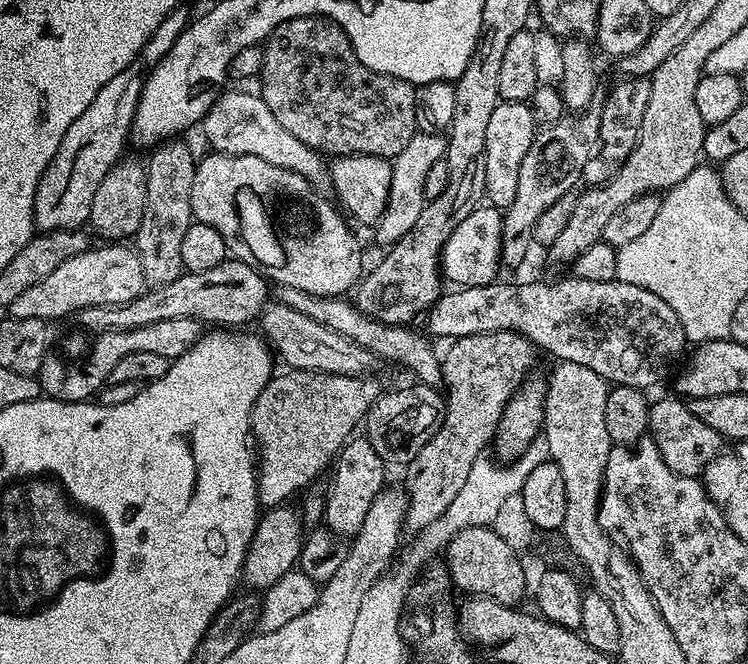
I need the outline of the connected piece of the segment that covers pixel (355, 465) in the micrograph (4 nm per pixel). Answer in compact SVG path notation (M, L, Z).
M353 438L345 444L343 452L334 461L334 471L331 473L332 489L326 492L324 501L323 523L330 531L345 538L355 536L366 522L366 514L370 506L374 506L374 498L378 498L378 494L386 487L384 468L386 469L386 462L368 439Z

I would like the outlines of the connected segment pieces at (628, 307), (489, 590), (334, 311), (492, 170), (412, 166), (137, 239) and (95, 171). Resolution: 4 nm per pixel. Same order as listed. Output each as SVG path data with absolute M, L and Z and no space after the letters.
M569 275L569 280L556 280L553 284L500 284L493 282L483 288L462 288L445 291L436 305L426 313L427 331L433 337L473 336L483 332L518 332L527 336L537 349L545 348L556 362L574 362L578 366L586 366L586 370L594 370L609 385L630 386L641 390L649 390L668 371L673 371L672 363L681 359L680 351L686 347L682 322L678 322L678 314L658 298L658 294L650 294L642 286L627 284L621 280L582 280L579 276Z
M489 526L463 529L446 546L448 561L446 567L452 577L452 583L464 594L485 596L499 604L519 605L524 596L524 568L520 565L521 557L504 541L501 533Z
M281 287L279 291L279 303L306 314L306 318L314 318L314 322L322 326L330 326L330 330L350 338L350 342L358 342L358 346L370 350L378 358L397 360L400 364L406 364L416 375L415 379L419 383L436 386L443 381L444 370L441 357L438 352L436 356L436 348L431 344L433 341L423 331L415 332L415 327L412 326L384 324L381 320L375 320L373 316L365 315L351 299L344 296L315 296L297 288L286 287Z
M506 100L497 104L494 114L490 114L490 123L486 130L486 190L487 203L497 210L503 210L514 202L514 194L518 194L518 173L522 167L522 158L526 158L526 150L530 150L532 140L536 137L538 125L531 107L518 100Z
M417 134L406 145L406 150L392 160L392 177L390 178L390 194L388 202L384 205L384 213L374 225L374 231L384 246L391 246L401 240L418 222L425 206L424 187L426 174L430 174L434 162L445 159L446 140L440 134Z
M169 138L155 145L150 152L152 157L146 160L146 206L134 237L134 251L140 255L145 281L152 288L166 286L184 272L182 238L186 238L186 230L194 223L190 186L194 182L198 160L192 157L191 150L182 141Z
M177 6L170 14L166 14L166 18L162 18L162 22L158 22L158 30L154 30L154 34L150 34L138 59L130 66L126 66L126 70L122 70L122 74L114 74L114 78L110 78L110 82L106 82L106 86L102 86L102 90L98 90L98 94L94 94L94 102L90 102L90 106L86 106L86 110L82 110L82 114L78 114L78 118L74 118L74 122L70 122L70 130L66 130L66 134L62 138L50 166L46 166L46 170L38 182L38 190L34 194L32 217L40 232L74 232L83 229L88 224L90 206L94 206L94 193L98 191L98 186L102 186L102 178L106 178L106 174L125 155L124 143L127 145L130 140L132 119L136 113L138 98L144 89L146 73L155 68L163 56L170 54L170 46L174 46L174 42L178 42L182 30L186 30L189 23L190 15L188 16L184 6Z

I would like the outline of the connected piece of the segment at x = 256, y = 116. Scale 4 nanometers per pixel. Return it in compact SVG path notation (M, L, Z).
M225 91L205 114L203 128L212 152L225 152L228 156L257 156L262 158L262 162L294 170L305 176L309 182L316 182L323 176L325 179L325 157L310 146L298 142L298 138L294 138L294 134L290 134L290 130L286 130L286 126L282 126L278 118L274 118L270 106L266 106L266 102L255 91Z

